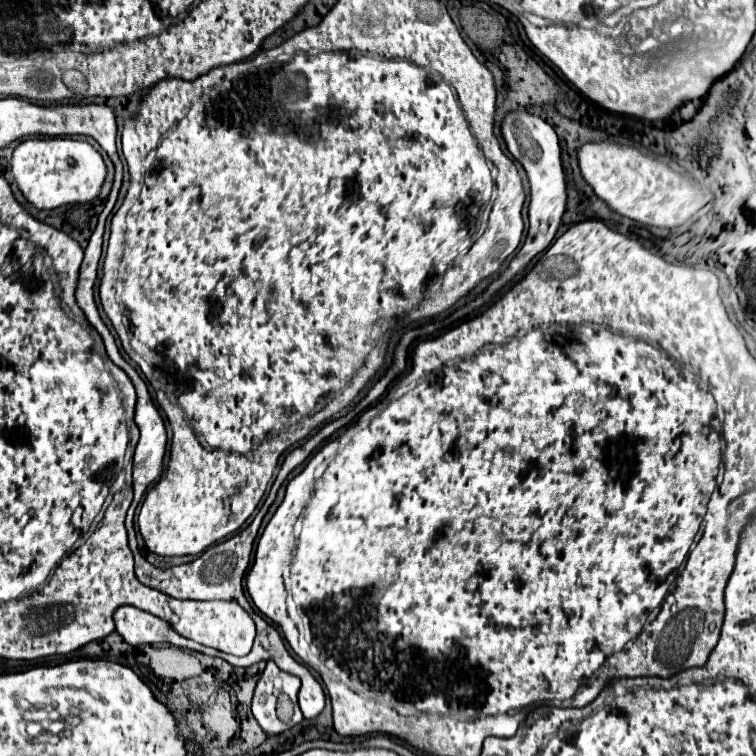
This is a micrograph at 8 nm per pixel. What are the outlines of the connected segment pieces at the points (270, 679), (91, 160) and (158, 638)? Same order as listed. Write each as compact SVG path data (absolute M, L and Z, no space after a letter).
M267 662L267 668L261 674L253 696L253 716L267 736L283 734L295 724L295 722L291 724L281 722L275 714L275 704L279 694L287 694L293 702L297 702L299 686L301 686L301 680L297 676L291 676L279 670L275 662Z
M27 138L23 140L11 158L13 178L35 208L53 210L59 206L73 206L91 202L103 186L105 162L101 154L85 140L77 138Z
M121 606L115 612L115 624L121 638L131 646L141 644L171 644L173 642L191 642L179 634L173 632L173 628L159 620L157 616L151 616L139 608Z

